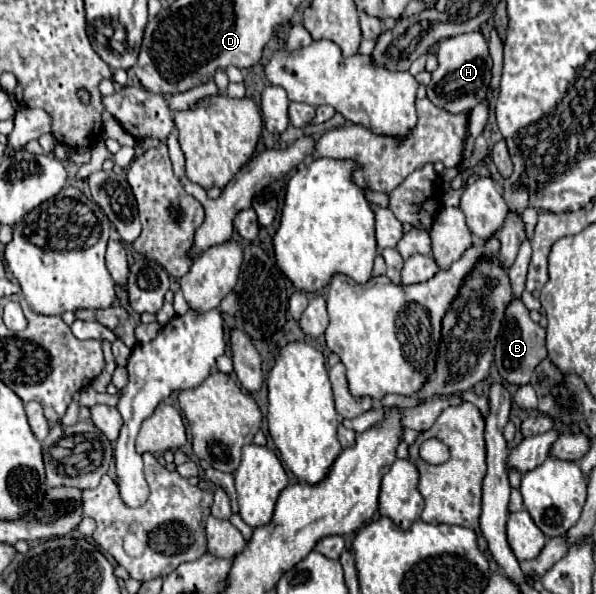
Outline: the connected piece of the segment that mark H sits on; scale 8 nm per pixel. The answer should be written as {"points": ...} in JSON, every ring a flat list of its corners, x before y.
{"points":[[467,32,459,36,451,36,439,42,437,48,439,66,433,70,433,80,427,86,427,98,447,112,467,114,471,112,483,98,491,78,491,56,487,50,487,40,481,32]]}

